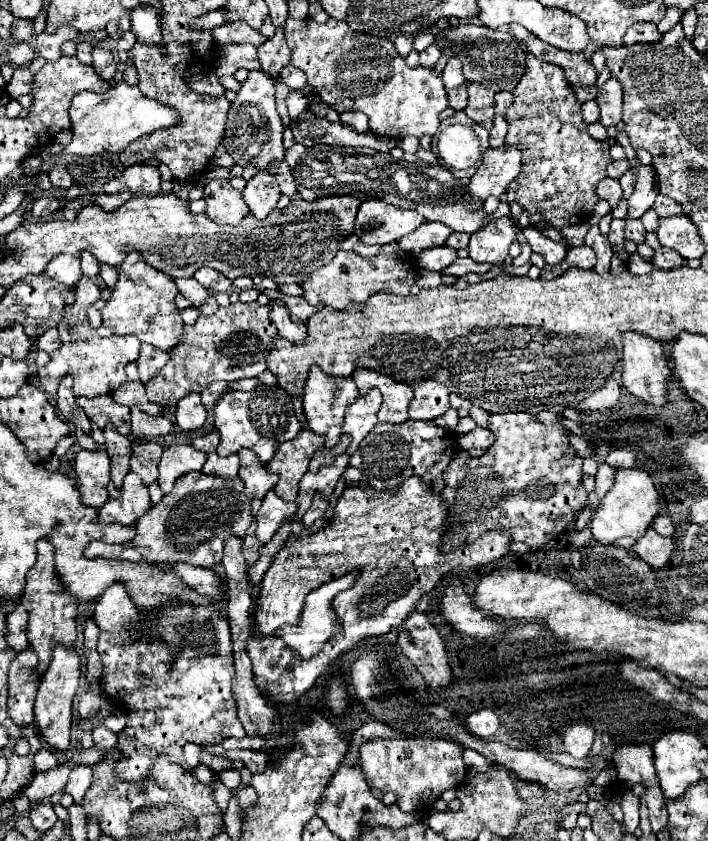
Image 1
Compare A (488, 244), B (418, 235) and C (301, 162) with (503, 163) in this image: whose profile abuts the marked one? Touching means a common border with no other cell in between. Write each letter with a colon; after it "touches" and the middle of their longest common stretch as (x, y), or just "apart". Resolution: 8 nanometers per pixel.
A: apart
B: apart
C: touches (471, 195)

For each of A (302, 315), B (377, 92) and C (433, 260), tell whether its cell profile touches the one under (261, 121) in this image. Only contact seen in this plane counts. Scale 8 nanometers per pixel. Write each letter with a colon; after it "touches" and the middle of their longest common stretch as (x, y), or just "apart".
A: apart
B: apart
C: apart

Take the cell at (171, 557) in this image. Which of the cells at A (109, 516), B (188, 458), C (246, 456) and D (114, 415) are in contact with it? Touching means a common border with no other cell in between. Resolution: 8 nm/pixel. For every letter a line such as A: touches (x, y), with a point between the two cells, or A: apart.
A: touches (143, 514)
B: touches (179, 478)
C: touches (244, 487)
D: apart

